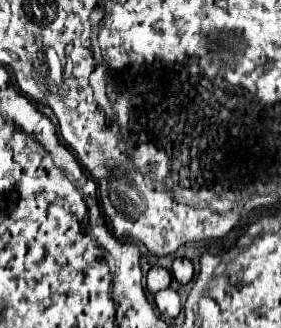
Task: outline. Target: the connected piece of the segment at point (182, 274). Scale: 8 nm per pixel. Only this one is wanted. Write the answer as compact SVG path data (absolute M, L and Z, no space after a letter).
M177 258L173 262L173 276L179 284L187 284L193 278L193 264L187 258Z

